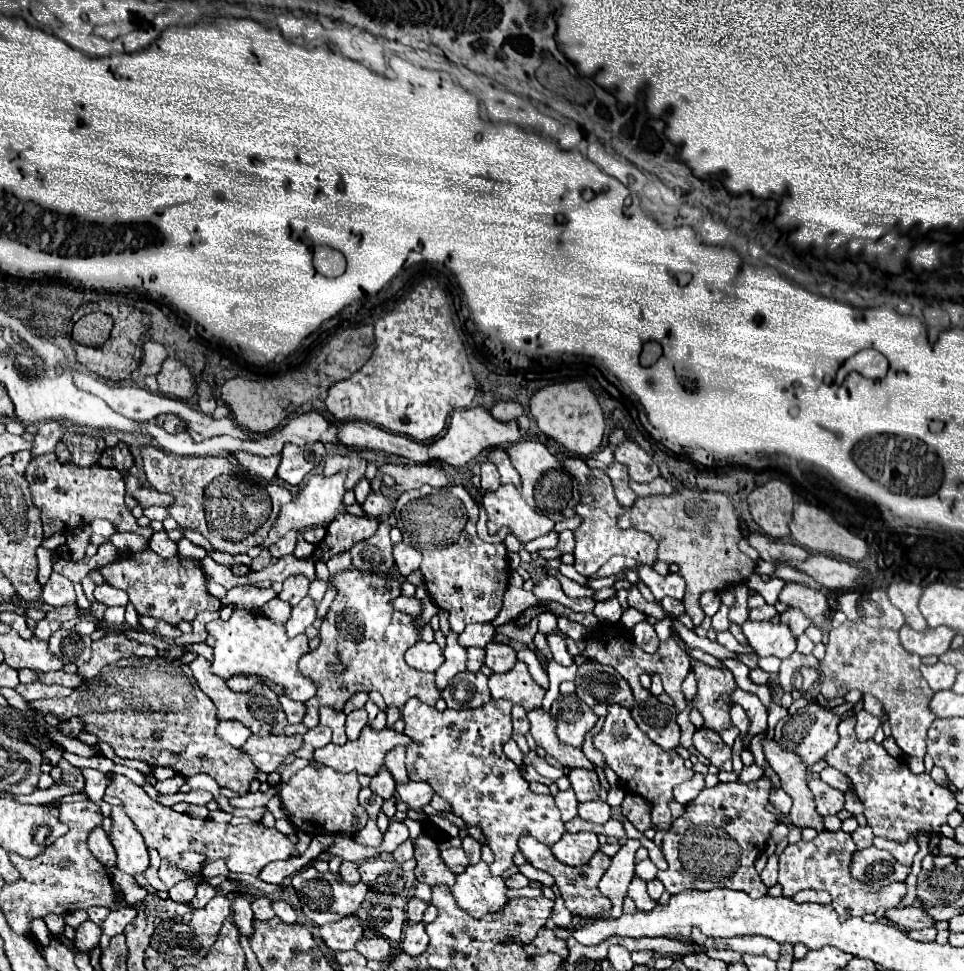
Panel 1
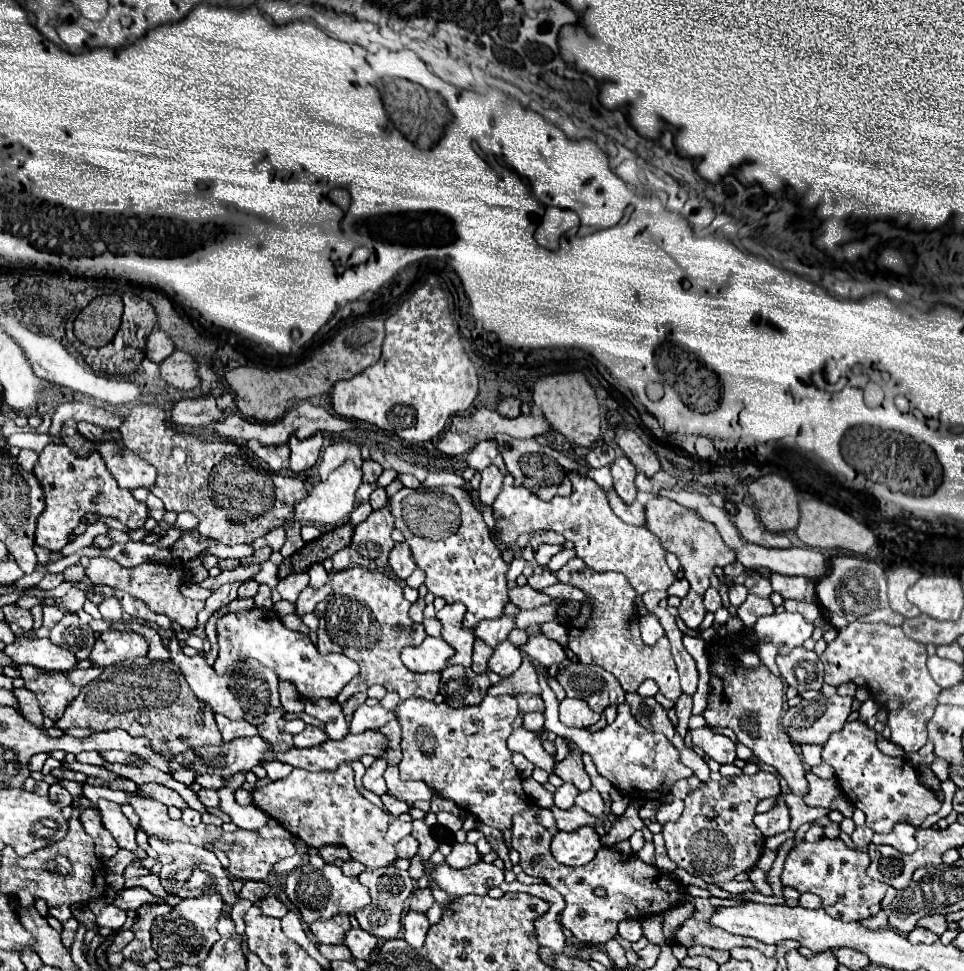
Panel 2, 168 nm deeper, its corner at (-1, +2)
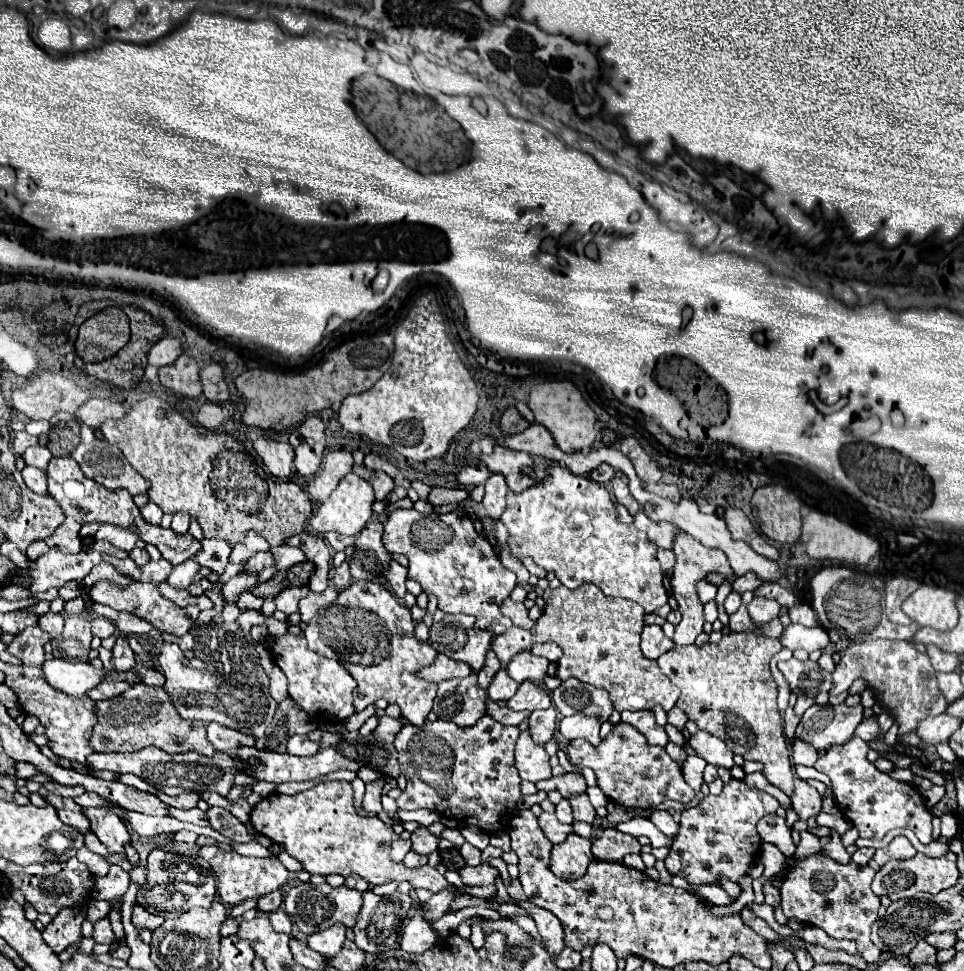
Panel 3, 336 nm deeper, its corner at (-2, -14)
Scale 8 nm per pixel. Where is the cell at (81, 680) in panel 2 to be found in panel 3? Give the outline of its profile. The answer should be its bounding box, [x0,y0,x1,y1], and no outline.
[88,682,130,700]

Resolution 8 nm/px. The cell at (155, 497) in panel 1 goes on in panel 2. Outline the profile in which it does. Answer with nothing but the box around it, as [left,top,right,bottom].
[95,440,155,490]

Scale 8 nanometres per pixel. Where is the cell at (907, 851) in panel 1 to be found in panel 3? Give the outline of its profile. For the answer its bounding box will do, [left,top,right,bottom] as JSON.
[874,836,916,866]

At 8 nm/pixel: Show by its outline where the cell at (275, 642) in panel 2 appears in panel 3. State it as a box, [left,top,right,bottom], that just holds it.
[272,634,356,722]

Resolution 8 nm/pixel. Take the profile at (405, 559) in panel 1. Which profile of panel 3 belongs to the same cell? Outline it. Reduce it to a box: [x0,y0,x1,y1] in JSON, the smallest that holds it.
[386,562,408,600]

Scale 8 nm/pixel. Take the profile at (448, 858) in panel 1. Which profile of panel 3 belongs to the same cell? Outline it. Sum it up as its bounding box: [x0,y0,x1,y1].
[460,864,498,886]

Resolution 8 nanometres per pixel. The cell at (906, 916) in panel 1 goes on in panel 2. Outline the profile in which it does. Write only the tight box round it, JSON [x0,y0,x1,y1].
[919,914,947,936]

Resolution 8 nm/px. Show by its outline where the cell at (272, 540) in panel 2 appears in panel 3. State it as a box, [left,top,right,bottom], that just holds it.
[230,530,270,562]

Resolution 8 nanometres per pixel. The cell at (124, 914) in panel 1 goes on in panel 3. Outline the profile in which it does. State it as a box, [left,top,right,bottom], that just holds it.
[92,918,114,944]

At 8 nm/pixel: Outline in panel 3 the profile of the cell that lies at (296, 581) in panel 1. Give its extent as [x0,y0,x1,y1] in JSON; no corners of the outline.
[274,586,310,616]

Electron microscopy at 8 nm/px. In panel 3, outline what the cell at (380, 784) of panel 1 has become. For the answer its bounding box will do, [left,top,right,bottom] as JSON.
[362,780,384,814]

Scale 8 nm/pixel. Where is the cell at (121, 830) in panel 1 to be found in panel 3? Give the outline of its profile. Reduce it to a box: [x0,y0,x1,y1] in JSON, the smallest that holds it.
[82,808,130,852]

